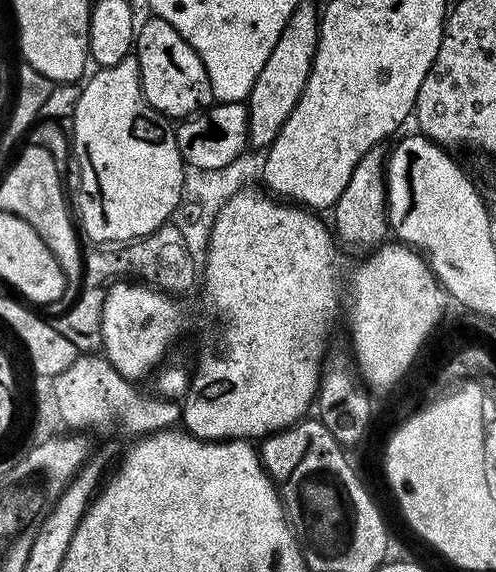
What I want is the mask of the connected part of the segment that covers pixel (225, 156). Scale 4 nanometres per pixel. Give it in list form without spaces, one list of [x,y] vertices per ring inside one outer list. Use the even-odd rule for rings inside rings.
[[[222,102],[212,103],[210,108],[196,112],[178,121],[175,128],[175,137],[179,153],[183,156],[184,165],[201,172],[218,172],[232,167],[231,164],[243,151],[248,151],[249,141],[247,139],[247,105],[225,104]]]

